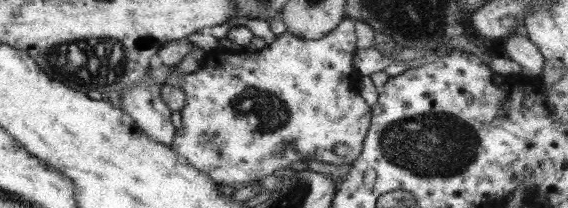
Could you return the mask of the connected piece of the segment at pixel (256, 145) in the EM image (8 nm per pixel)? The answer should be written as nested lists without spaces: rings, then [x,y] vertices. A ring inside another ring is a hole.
[[[346,17],[333,31],[316,40],[304,40],[289,32],[276,37],[259,51],[221,53],[214,69],[213,57],[217,51],[210,50],[207,67],[181,77],[186,104],[180,110],[182,127],[176,129],[171,147],[222,187],[255,186],[275,170],[291,167],[293,162],[307,161],[307,158],[326,164],[351,165],[361,155],[372,113],[371,105],[357,91],[359,75],[353,67],[357,50],[354,21]],[[335,145],[347,145],[349,152],[339,156],[333,150]]]

